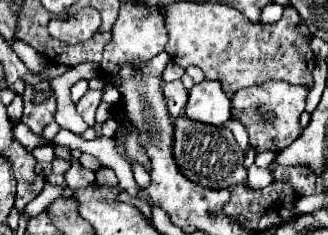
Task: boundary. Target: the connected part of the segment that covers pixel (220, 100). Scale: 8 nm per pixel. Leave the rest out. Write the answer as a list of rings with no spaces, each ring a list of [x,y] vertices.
[[[202,81],[190,89],[186,117],[194,121],[224,125],[230,119],[230,99],[220,87],[220,81]]]

